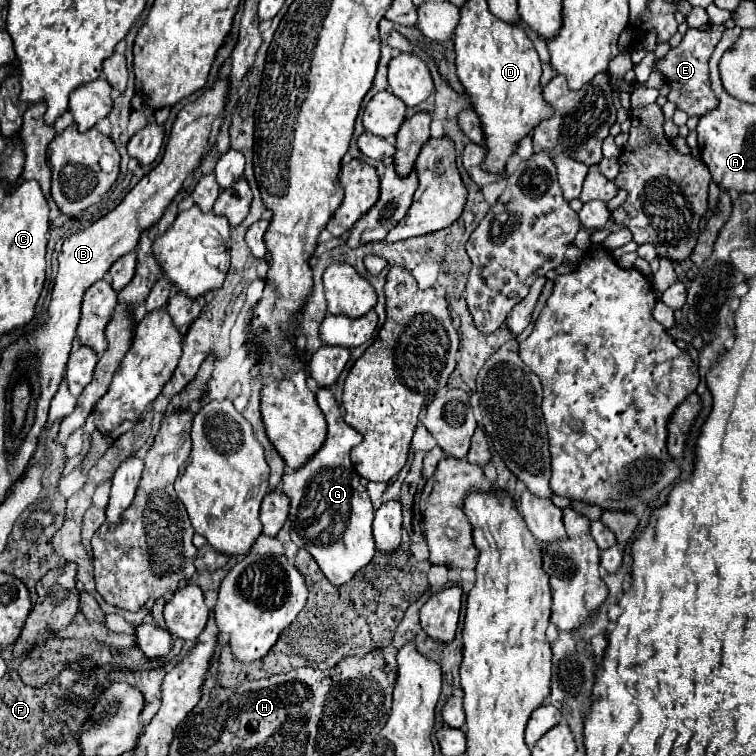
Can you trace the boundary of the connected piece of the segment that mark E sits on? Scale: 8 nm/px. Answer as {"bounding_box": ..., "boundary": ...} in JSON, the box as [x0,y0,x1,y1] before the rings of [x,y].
{"bounding_box":[658,26,726,116],"boundary":[[[710,26],[708,30],[696,32],[696,30],[688,30],[682,38],[682,42],[672,48],[662,60],[658,60],[658,70],[664,76],[664,82],[670,88],[668,100],[672,100],[676,104],[676,108],[684,110],[688,116],[704,116],[710,110],[716,108],[718,98],[714,96],[712,88],[710,88],[710,74],[708,74],[708,60],[716,48],[716,44],[722,38],[722,32],[726,28],[724,26]]]}

